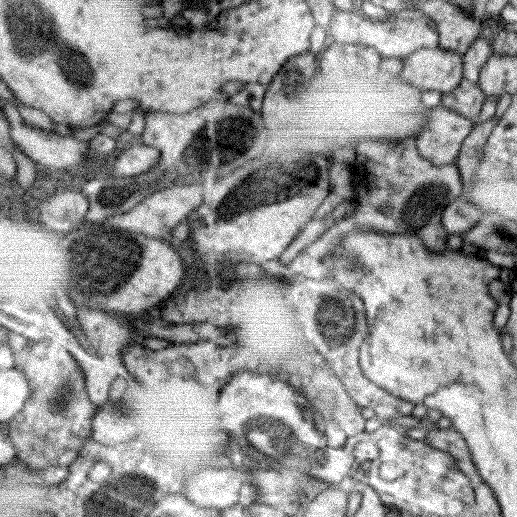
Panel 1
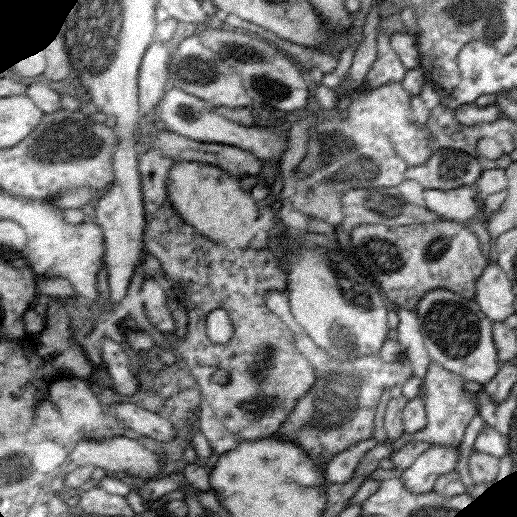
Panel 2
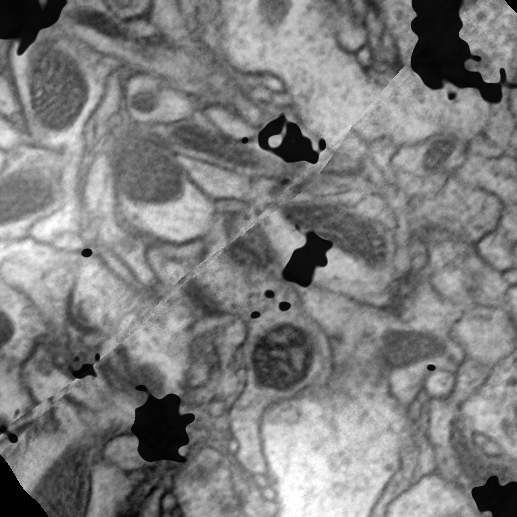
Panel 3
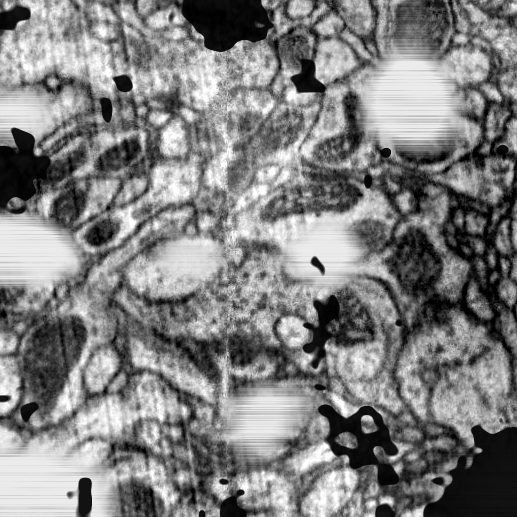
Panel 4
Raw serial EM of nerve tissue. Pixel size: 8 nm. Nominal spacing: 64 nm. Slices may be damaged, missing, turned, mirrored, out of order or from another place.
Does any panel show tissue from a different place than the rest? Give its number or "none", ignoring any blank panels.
none

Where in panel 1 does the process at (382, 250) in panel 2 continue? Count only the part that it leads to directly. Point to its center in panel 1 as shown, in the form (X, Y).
(342, 66)

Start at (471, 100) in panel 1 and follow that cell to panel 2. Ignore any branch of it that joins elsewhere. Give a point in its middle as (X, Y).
(505, 341)

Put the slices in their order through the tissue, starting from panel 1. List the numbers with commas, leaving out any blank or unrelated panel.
1, 3, 4, 2

